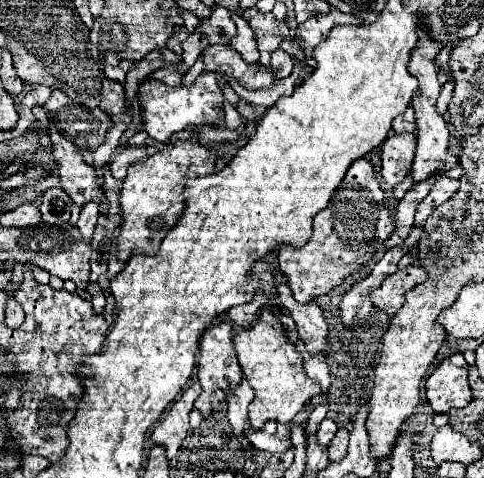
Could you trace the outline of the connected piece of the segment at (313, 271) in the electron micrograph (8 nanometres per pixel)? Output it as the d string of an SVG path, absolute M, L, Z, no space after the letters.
M365 158L355 160L331 196L329 206L315 216L311 240L303 248L279 246L279 270L287 276L295 300L307 304L317 296L329 294L347 276L365 266L393 230L395 224L385 206L385 192L379 186L375 166Z

